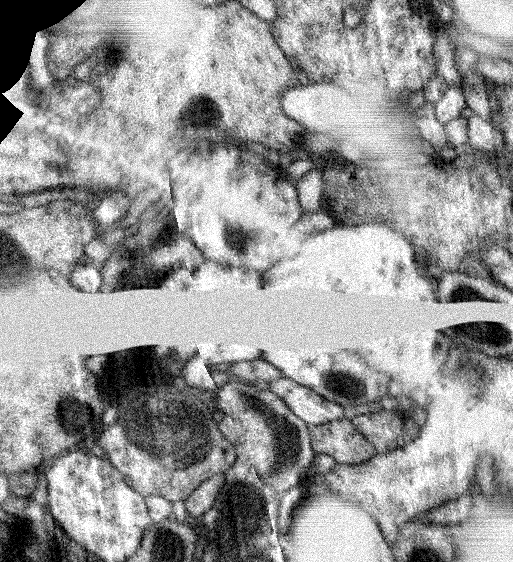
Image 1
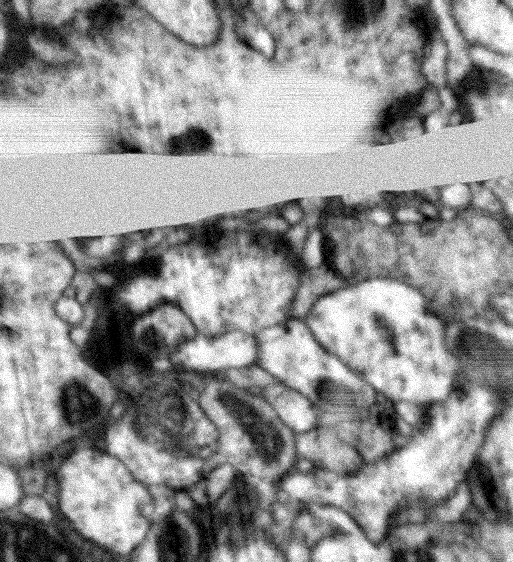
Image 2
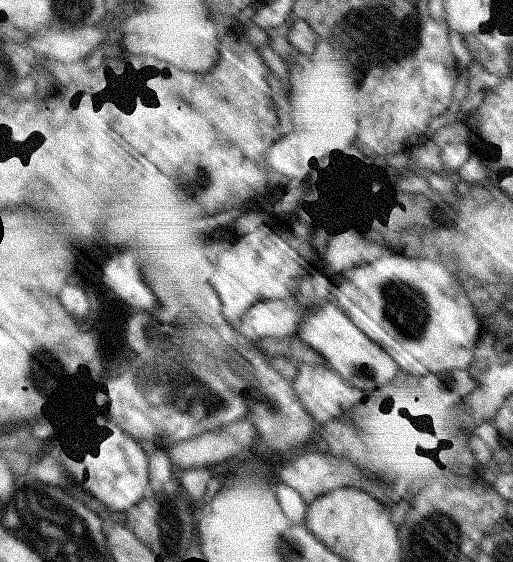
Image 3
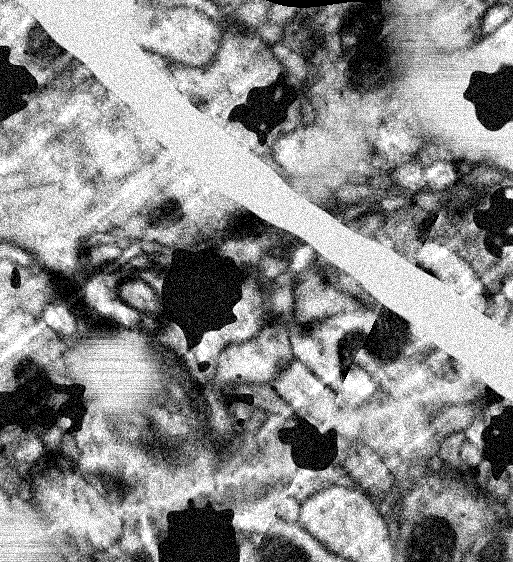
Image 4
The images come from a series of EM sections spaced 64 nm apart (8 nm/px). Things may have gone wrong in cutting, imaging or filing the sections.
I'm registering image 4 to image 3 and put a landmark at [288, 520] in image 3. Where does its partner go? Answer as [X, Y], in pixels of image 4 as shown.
[281, 526]

